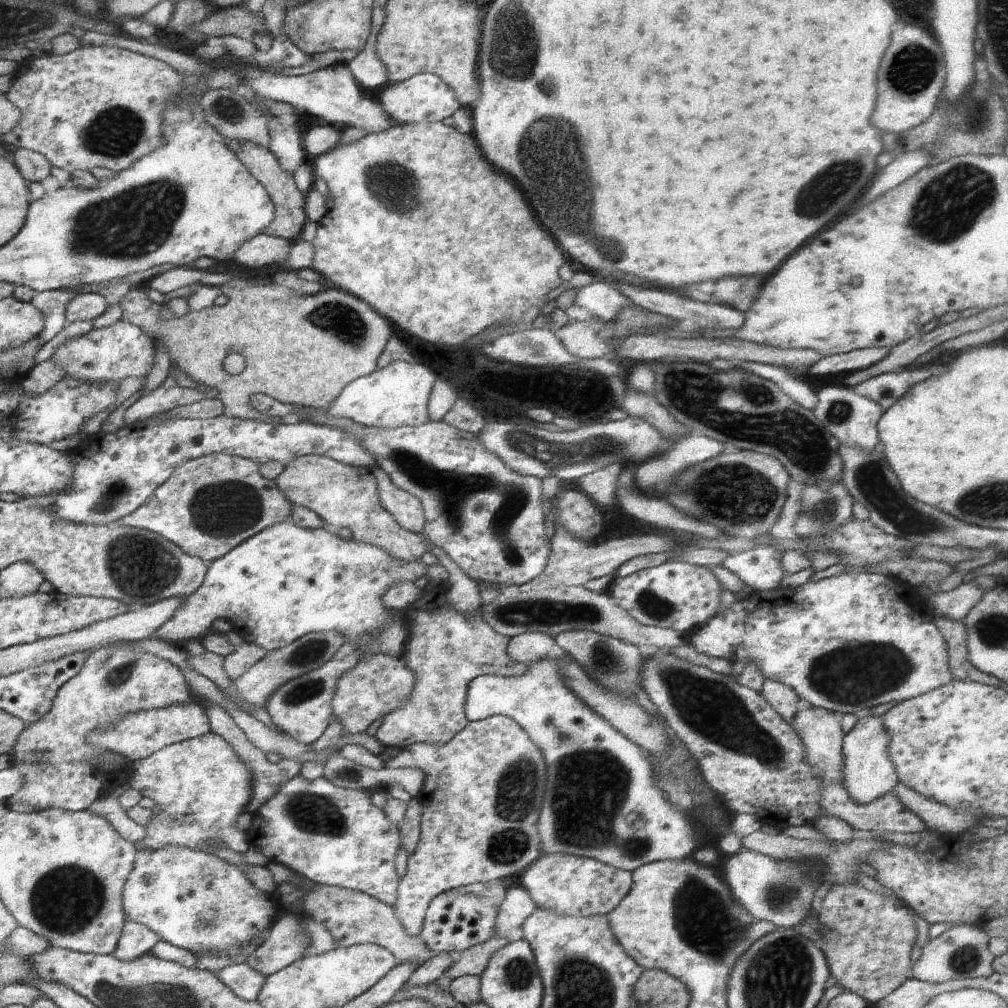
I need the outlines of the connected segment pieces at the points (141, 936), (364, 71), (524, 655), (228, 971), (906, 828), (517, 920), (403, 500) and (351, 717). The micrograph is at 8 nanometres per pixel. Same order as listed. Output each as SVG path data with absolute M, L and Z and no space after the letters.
M128 921L123 928L122 939L119 940L119 947L113 952L116 958L121 961L133 961L142 955L150 954L155 944L161 938L146 925L136 921Z
M370 40L346 66L363 89L382 88L387 82L387 70L374 52L374 40Z
M524 633L509 639L508 656L526 668L559 652L554 637L544 633Z
M246 962L223 968L217 977L245 1001L257 1000L266 978Z
M800 699L797 704L797 716L790 726L797 732L805 746L807 761L813 766L817 775L823 780L821 794L821 810L817 819L831 814L842 818L855 831L868 831L879 835L884 832L922 832L927 826L911 810L898 800L894 793L888 793L867 805L859 805L851 799L851 795L843 783L843 754L842 743L846 734L839 723L840 715L822 707L813 707L805 700Z
M516 886L516 888L506 889L495 922L495 936L501 939L510 938L536 907L524 887Z
M372 467L370 472L376 477L382 508L385 508L404 530L422 534L425 514L420 500L397 487L380 467Z
M404 651L396 656L386 653L368 655L339 678L331 700L332 720L338 718L346 732L364 732L374 720L400 709L402 701L411 697L416 681L415 672L405 663Z

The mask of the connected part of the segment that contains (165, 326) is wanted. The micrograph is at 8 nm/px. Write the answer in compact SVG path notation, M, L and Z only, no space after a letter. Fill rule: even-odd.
M235 277L220 288L222 289L223 294L228 297L228 302L226 302L226 304L222 306L212 305L210 308L203 308L199 311L186 310L186 314L168 317L167 319L161 317L161 306L158 303L152 302L146 295L146 291L142 290L142 288L132 287L131 290L120 299L119 305L121 306L121 320L139 326L149 337L151 337L154 344L162 344L168 351L168 356L170 357L172 364L176 362L178 366L197 384L210 386L210 388L216 388L216 390L218 390L217 398L222 401L224 409L223 414L229 417L239 419L255 418L257 421L264 421L272 424L282 423L282 420L280 419L264 417L257 410L254 410L249 403L249 398L253 394L268 395L281 403L290 403L291 405L297 405L298 407L323 411L328 405L333 403L333 400L343 391L343 388L346 387L347 384L350 384L355 378L366 376L371 372L378 370L377 360L380 354L383 353L385 344L390 338L390 335L392 335L392 330L388 324L389 319L383 317L379 312L376 312L371 305L366 304L363 300L360 300L360 298L352 296L342 289L322 290L315 295L292 296L288 294L288 289L286 287L277 285L274 282L272 282L270 286L260 286L251 284L244 277ZM230 353L240 353L244 356L246 361L246 367L237 375L227 373L222 366L222 361Z

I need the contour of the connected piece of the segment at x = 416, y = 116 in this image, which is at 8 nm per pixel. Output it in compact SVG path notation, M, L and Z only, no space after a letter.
M420 73L399 83L388 84L380 94L379 102L386 114L396 124L418 124L441 122L452 116L462 105L453 92L439 76L432 73Z

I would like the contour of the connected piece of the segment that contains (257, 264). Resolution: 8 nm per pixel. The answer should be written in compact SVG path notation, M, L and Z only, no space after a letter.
M258 235L247 240L236 251L234 260L252 270L272 266L272 264L282 265L289 255L291 243L284 237Z

